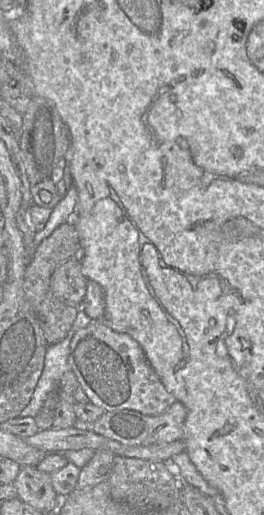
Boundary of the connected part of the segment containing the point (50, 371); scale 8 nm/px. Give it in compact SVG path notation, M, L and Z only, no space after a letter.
M79 309L78 315L67 336L61 342L48 346L42 375L30 403L18 417L35 418L40 412L47 396L55 390L58 390L60 394L60 401L76 403L75 391L80 384L68 362L70 343L76 332L88 326L92 321Z

